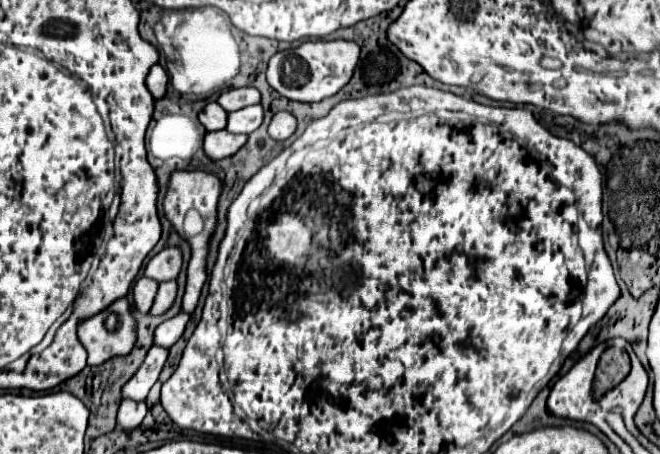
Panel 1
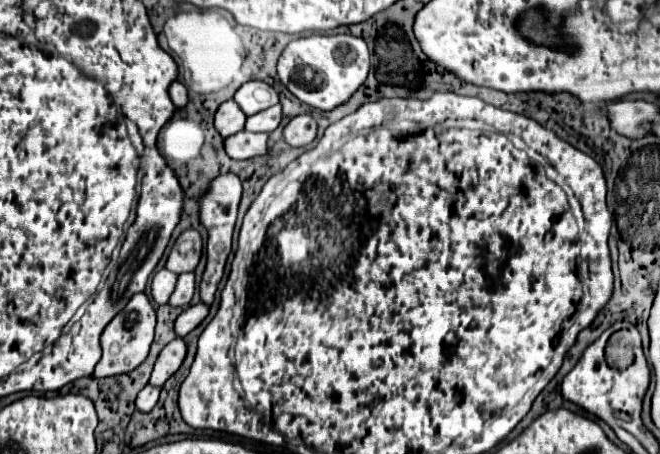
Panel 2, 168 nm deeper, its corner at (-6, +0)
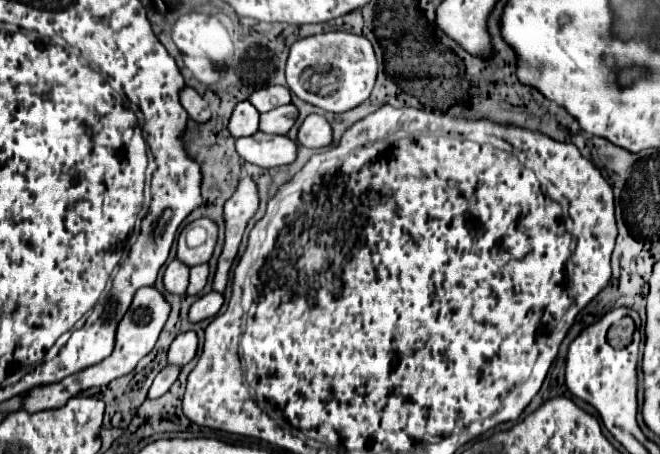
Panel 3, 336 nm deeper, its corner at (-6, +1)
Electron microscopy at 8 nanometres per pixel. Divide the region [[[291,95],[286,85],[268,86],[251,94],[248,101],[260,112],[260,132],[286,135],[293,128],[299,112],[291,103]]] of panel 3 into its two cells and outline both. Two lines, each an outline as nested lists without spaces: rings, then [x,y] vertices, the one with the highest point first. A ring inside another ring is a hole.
[[[286,85],[268,86],[259,91],[254,91],[248,99],[260,113],[269,112],[278,106],[284,106],[292,102],[292,92]]]
[[[292,103],[278,106],[269,112],[260,113],[259,131],[264,134],[286,135],[298,116],[299,112]]]

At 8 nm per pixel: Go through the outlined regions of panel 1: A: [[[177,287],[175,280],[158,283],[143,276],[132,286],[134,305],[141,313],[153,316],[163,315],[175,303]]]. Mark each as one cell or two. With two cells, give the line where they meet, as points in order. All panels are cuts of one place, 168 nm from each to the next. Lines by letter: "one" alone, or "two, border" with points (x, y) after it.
A: two, border (160, 283), (148, 311), (149, 313)

